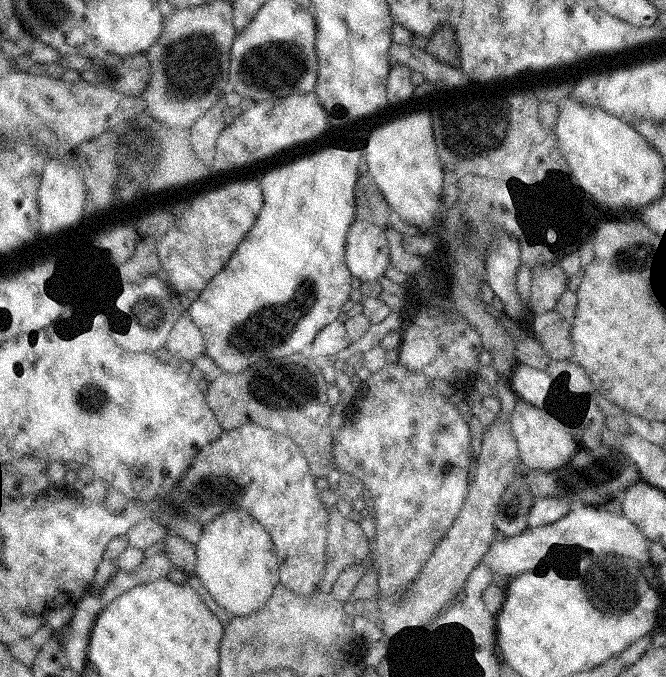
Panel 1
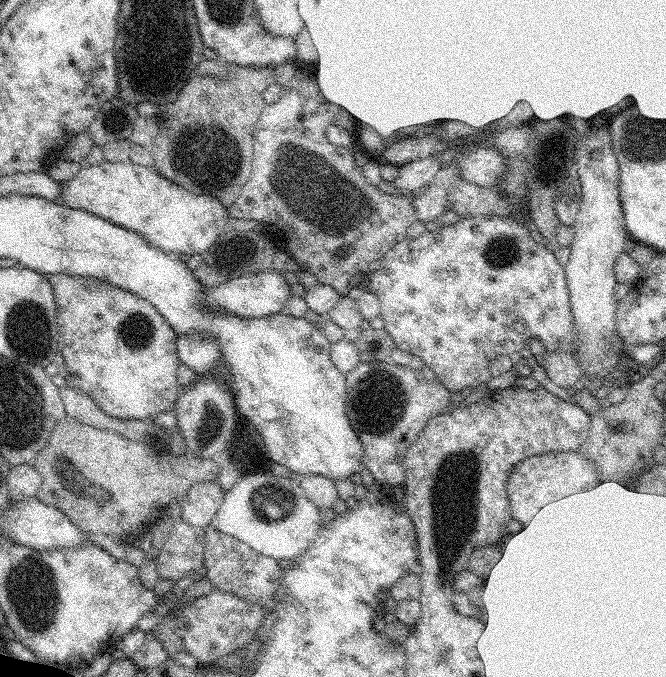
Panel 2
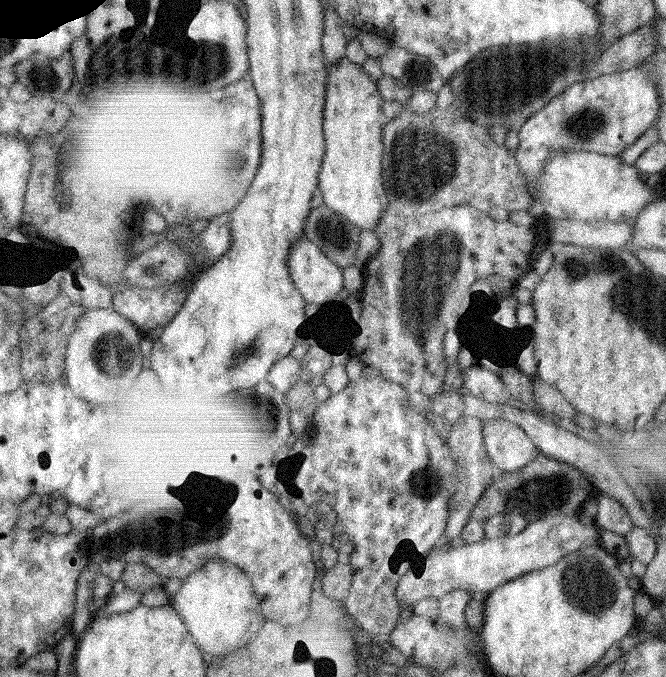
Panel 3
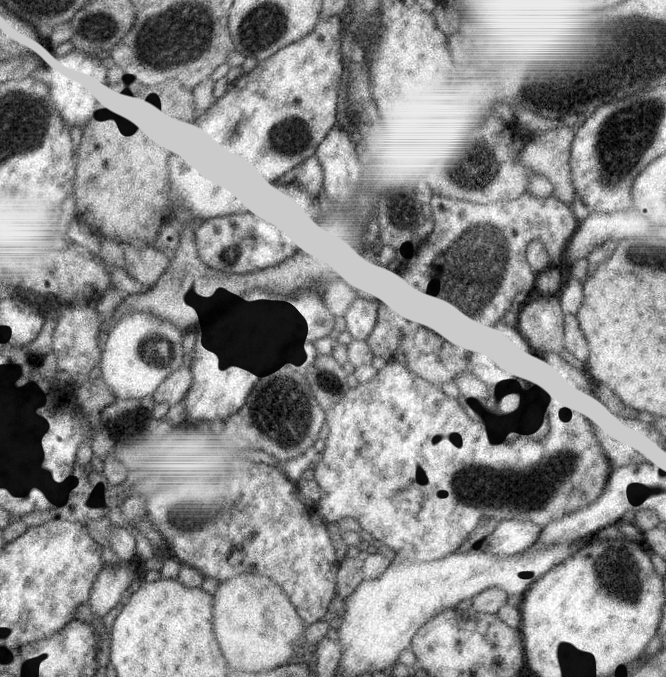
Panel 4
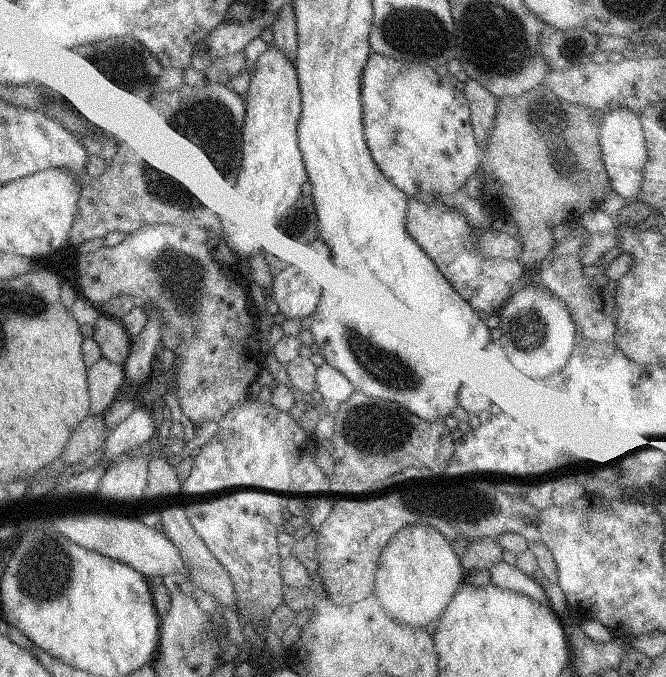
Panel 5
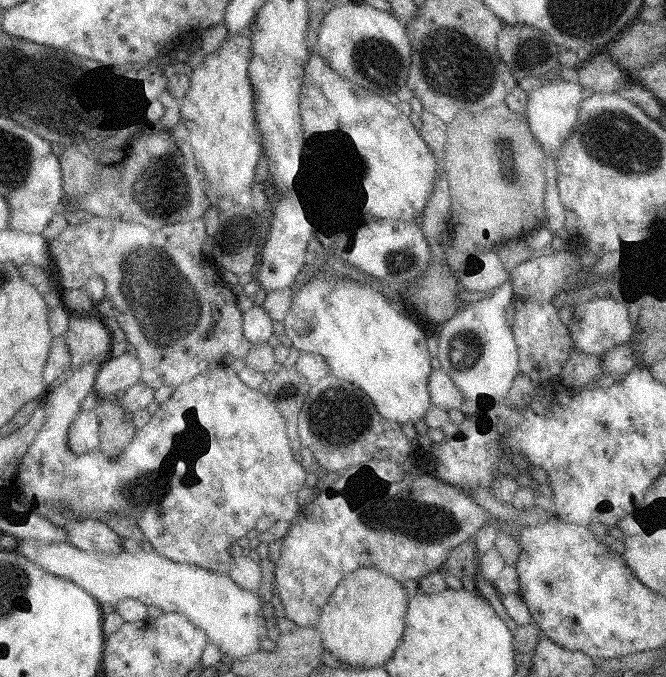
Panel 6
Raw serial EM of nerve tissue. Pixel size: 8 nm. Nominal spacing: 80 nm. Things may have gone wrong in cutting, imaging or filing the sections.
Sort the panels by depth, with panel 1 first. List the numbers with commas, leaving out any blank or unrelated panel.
1, 5, 3, 2, 6, 4

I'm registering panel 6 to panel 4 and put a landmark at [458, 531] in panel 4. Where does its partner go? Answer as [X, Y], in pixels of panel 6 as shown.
[157, 533]

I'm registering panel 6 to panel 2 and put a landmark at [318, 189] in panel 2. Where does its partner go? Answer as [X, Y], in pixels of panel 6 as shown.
[154, 294]

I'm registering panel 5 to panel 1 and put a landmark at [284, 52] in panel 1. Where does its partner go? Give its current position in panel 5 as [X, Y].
[399, 18]

